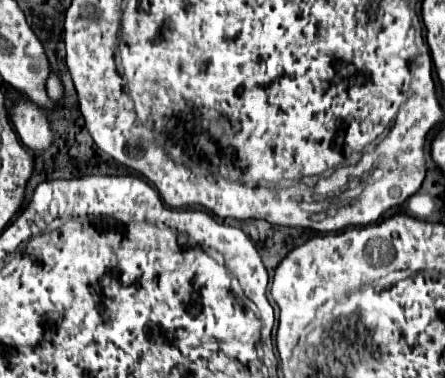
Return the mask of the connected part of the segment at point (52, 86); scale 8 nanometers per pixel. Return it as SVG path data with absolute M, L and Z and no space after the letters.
M51 74L51 80L47 80L47 92L53 100L61 100L63 96L63 84L55 74Z

